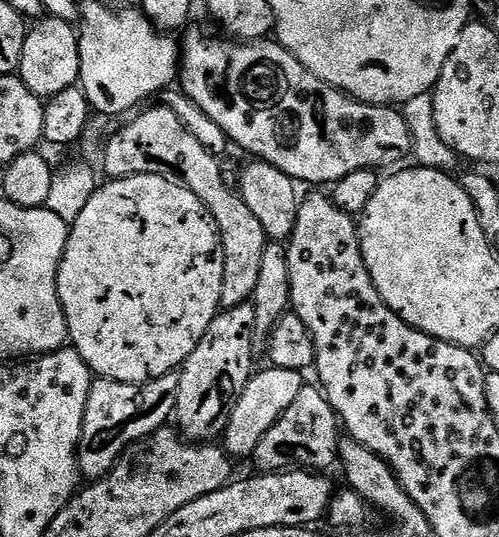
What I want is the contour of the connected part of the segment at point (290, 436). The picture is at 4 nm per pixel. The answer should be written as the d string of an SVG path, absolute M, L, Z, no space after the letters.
M302 386L299 397L291 404L291 409L267 429L267 437L259 441L259 449L251 456L257 462L256 470L261 473L280 473L290 469L304 469L314 473L328 472L328 467L338 462L339 444L343 438L337 414L327 401L320 386Z

